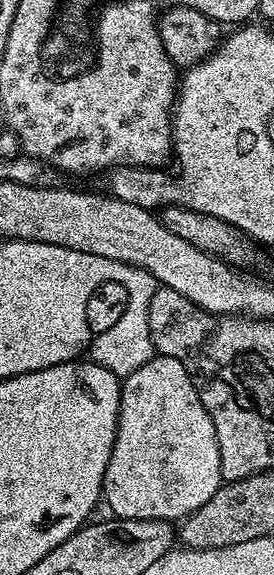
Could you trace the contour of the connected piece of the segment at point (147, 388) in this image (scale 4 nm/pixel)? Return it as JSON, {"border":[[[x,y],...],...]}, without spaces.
{"border":[[[155,354],[143,366],[122,377],[119,390],[119,421],[115,431],[113,450],[105,466],[102,503],[112,517],[121,520],[165,520],[182,522],[205,506],[219,485],[224,483],[221,474],[221,450],[213,418],[195,389],[191,375],[177,362],[177,358]]]}

